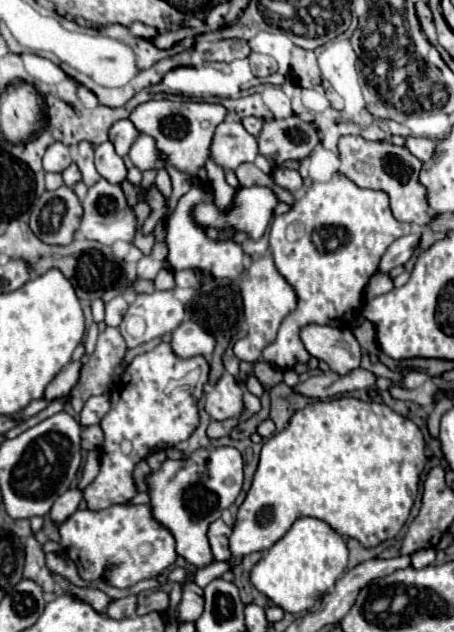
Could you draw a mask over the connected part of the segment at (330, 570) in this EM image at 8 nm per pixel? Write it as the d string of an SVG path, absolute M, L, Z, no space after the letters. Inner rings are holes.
M299 518L291 530L275 542L251 570L253 586L285 612L305 612L335 586L347 566L343 538L317 518Z

